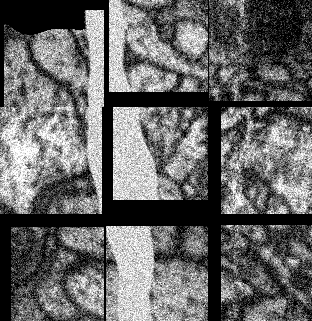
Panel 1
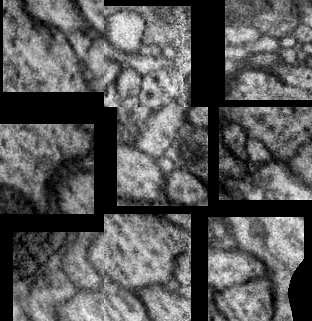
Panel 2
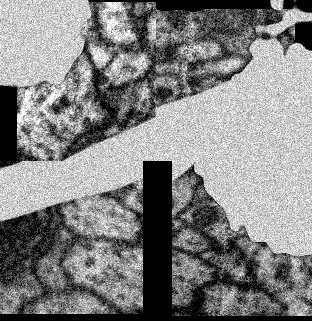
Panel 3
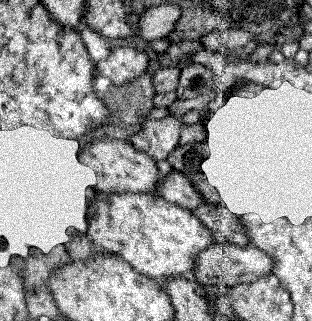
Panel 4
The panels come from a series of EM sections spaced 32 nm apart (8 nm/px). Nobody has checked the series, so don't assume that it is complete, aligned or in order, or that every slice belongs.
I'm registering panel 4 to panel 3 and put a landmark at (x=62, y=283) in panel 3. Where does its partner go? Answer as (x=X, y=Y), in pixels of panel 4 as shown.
(x=91, y=253)

